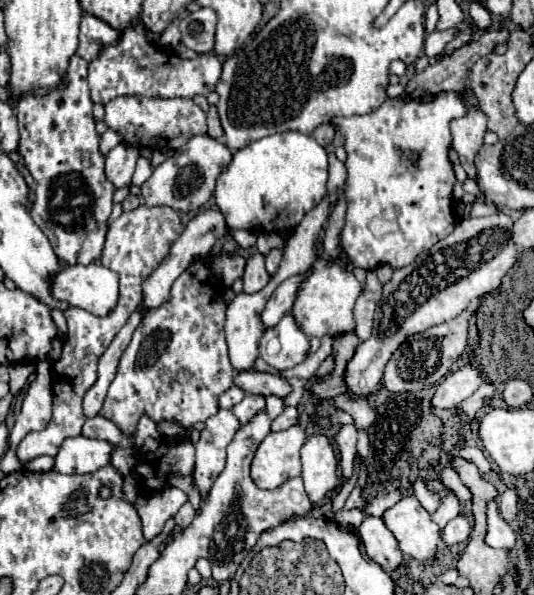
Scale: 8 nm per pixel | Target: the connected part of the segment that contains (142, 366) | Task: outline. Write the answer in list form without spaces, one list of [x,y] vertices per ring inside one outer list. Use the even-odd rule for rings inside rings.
[[[196,260],[172,286],[170,300],[156,310],[150,310],[140,326],[134,330],[132,342],[124,350],[116,378],[112,380],[100,414],[112,420],[124,434],[134,434],[140,414],[148,414],[154,422],[178,420],[184,428],[192,428],[196,422],[206,422],[218,412],[218,396],[234,386],[232,366],[228,360],[228,348],[224,340],[224,310],[226,302],[216,296],[216,274],[208,260]]]

